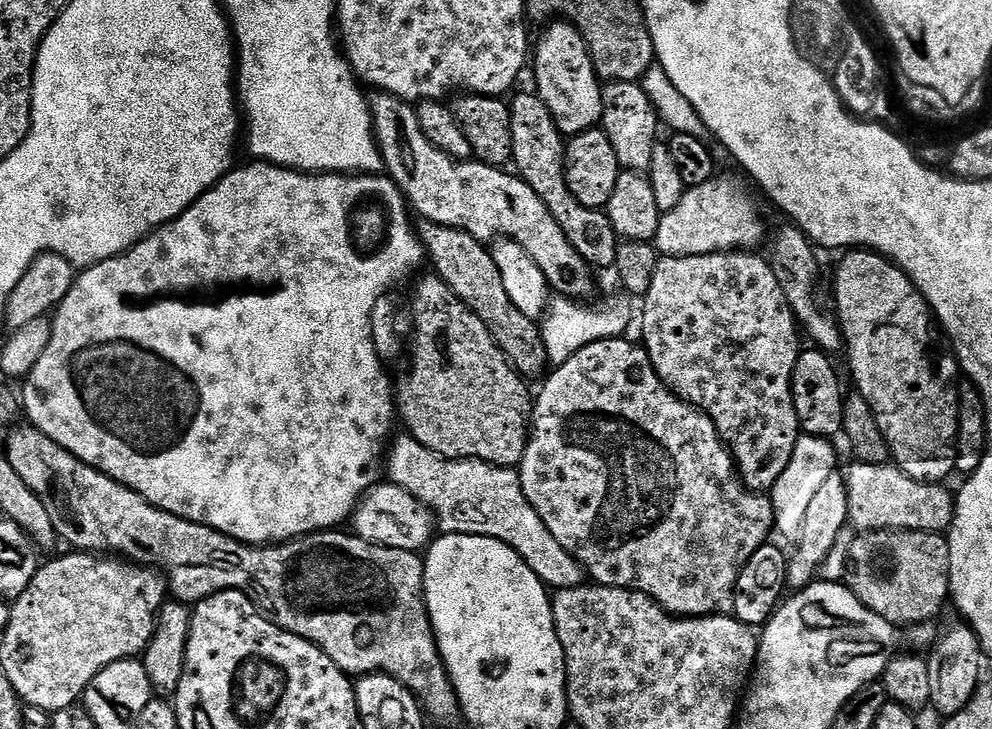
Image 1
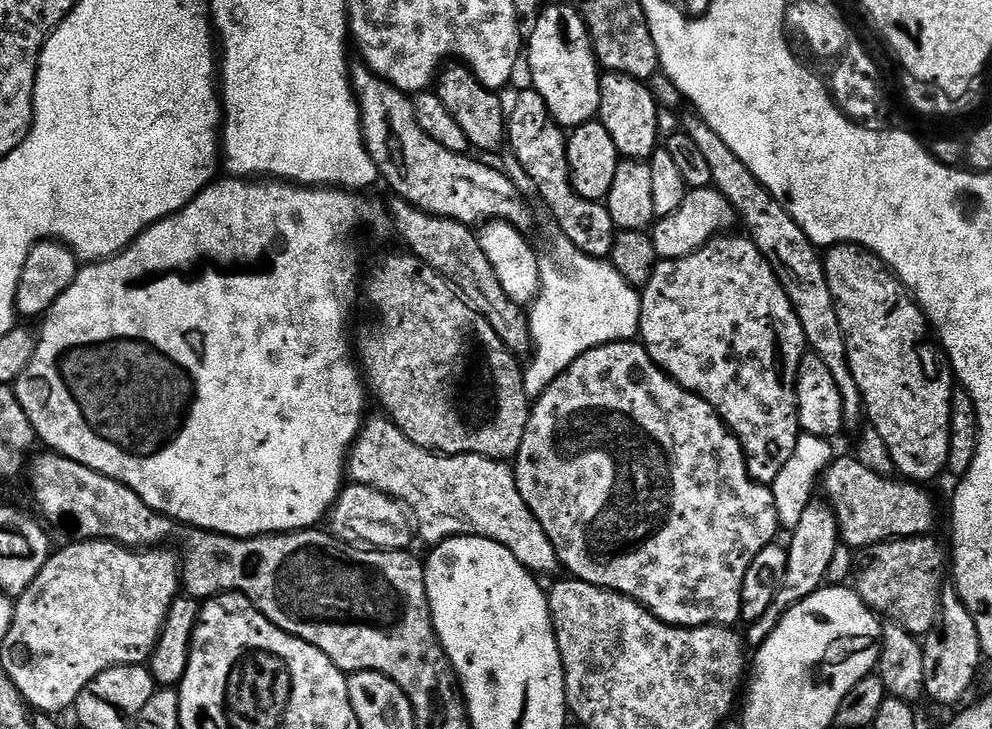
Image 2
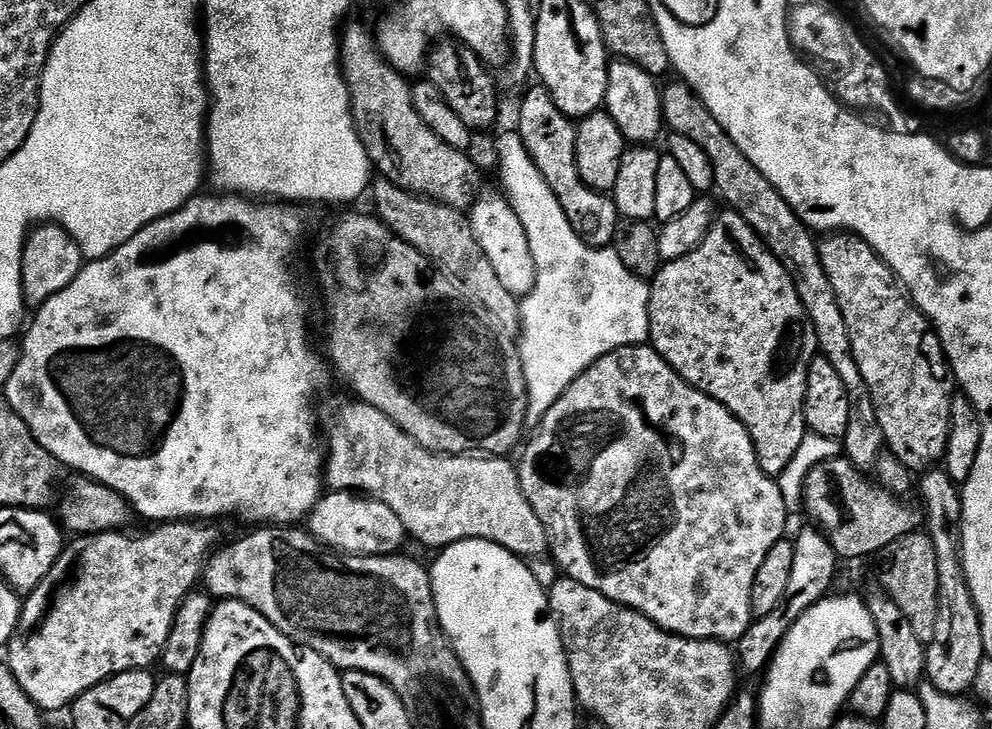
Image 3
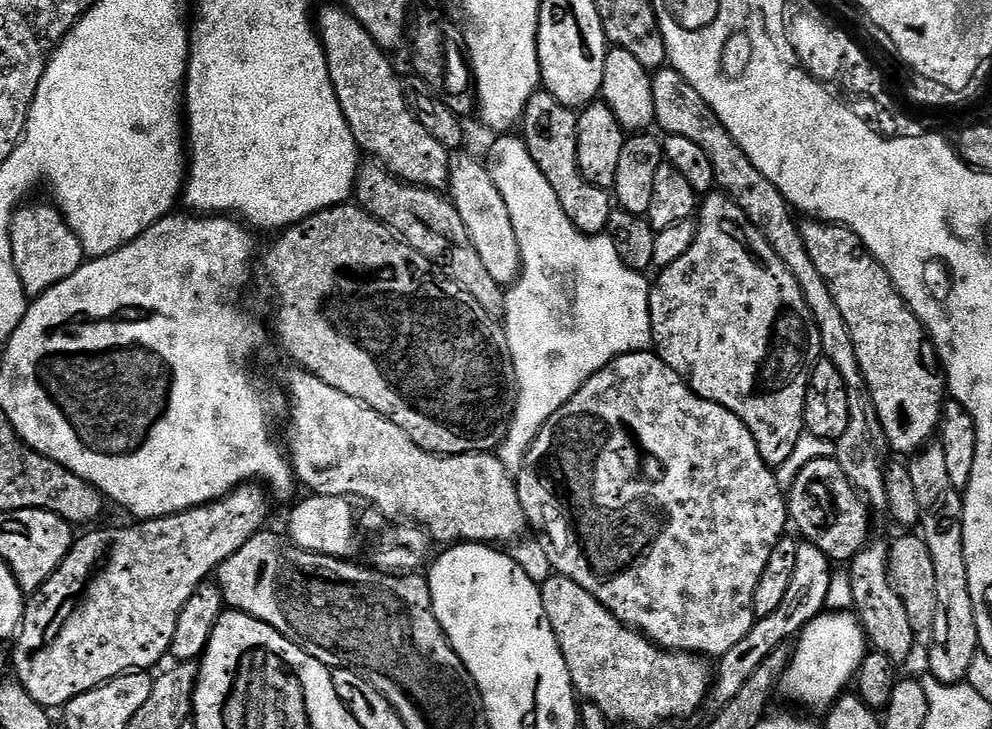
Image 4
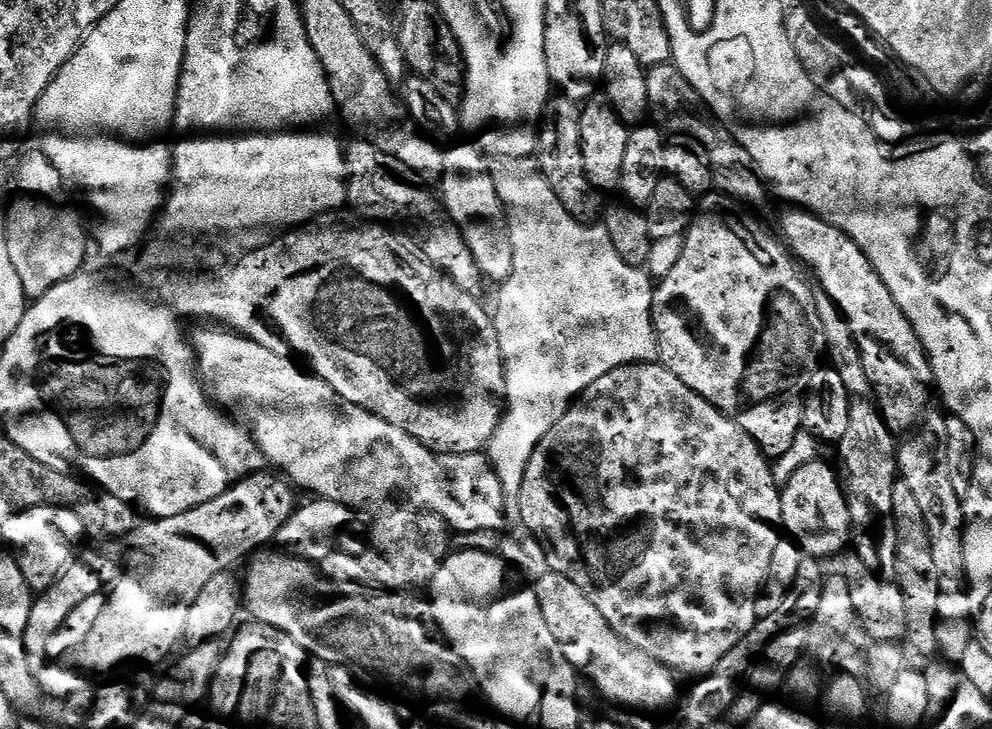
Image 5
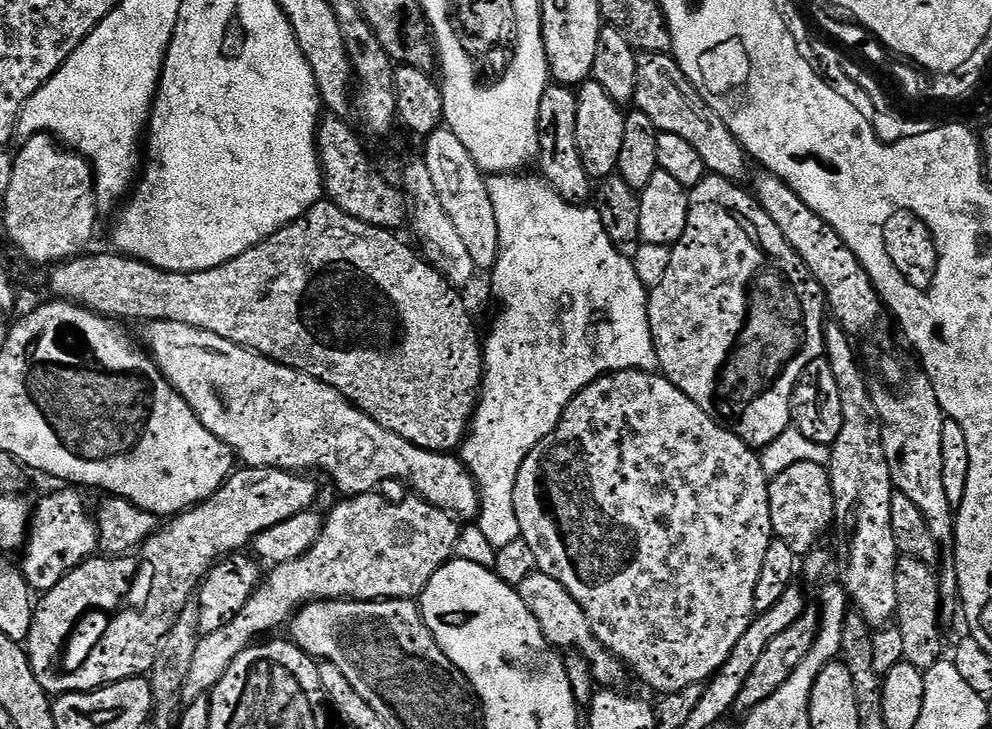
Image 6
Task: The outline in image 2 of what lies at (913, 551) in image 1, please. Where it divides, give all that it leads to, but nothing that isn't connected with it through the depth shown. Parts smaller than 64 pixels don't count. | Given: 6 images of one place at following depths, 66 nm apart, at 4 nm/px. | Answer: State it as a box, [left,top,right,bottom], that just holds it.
[858,535,950,638]

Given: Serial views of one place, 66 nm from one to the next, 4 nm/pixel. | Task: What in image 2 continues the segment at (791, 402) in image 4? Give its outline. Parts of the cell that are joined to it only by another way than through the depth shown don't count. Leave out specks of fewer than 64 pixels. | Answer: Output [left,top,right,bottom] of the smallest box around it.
[639,234,809,485]

